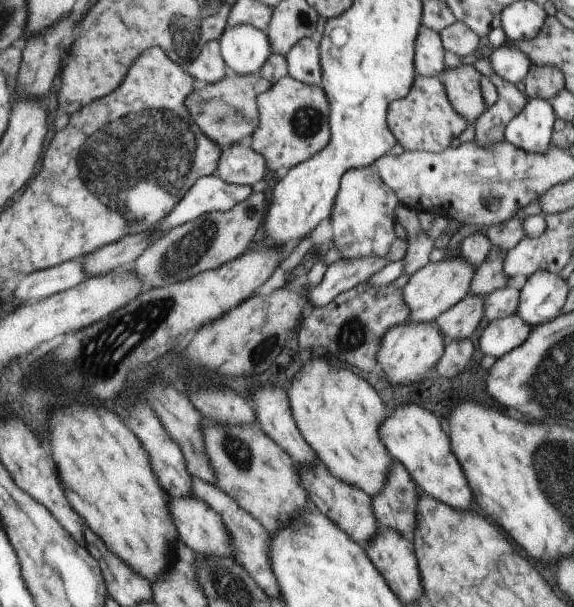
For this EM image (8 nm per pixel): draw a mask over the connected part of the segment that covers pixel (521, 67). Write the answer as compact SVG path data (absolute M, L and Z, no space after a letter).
M505 42L492 49L489 56L492 70L513 84L522 81L531 65L529 58L519 49Z

